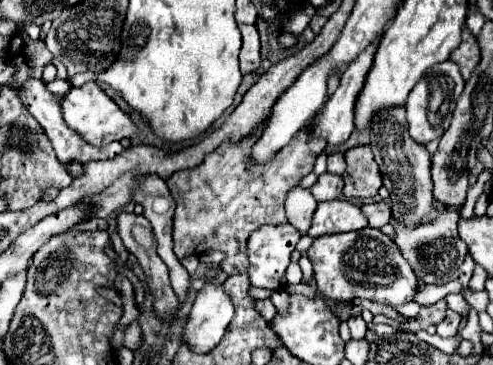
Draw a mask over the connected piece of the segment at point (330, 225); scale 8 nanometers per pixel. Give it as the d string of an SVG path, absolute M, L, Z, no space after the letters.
M335 199L319 203L313 215L313 225L309 229L309 235L317 237L327 233L359 231L365 227L367 227L367 217L361 213L361 207L345 199Z

